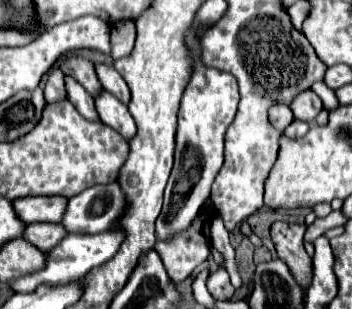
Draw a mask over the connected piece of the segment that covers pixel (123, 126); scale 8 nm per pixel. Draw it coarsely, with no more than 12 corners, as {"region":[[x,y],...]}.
{"region":[[113,94],[95,98],[101,122],[125,140],[137,134],[131,112]]}

